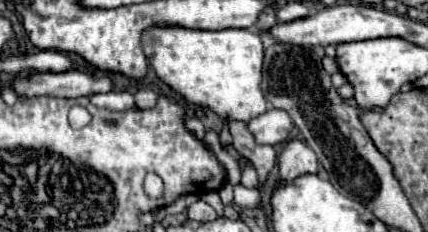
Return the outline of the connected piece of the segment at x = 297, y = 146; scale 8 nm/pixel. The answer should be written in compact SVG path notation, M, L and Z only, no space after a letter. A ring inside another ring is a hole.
M292 139L286 143L286 147L278 157L278 165L280 165L280 177L286 181L294 181L298 175L318 171L316 153L302 139Z

